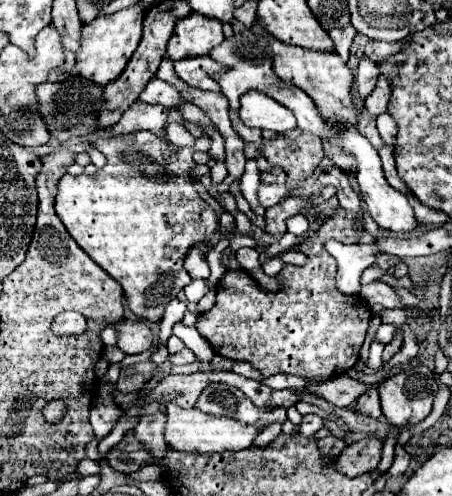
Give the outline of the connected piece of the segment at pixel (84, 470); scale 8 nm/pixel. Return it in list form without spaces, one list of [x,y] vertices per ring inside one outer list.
[[[85,457],[78,463],[78,472],[83,476],[98,474],[100,466],[98,466],[98,462]]]

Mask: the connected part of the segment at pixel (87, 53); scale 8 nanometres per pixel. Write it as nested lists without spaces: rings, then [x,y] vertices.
[[[138,2],[114,14],[100,14],[92,22],[84,24],[82,48],[76,54],[76,66],[70,72],[70,76],[82,76],[92,82],[100,82],[102,86],[118,78],[142,38],[142,20],[144,20],[144,8]]]

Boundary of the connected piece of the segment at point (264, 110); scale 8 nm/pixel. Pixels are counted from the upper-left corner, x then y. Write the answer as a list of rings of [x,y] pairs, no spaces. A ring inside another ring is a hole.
[[[246,92],[240,98],[240,120],[250,128],[290,132],[296,128],[294,114],[262,92]]]

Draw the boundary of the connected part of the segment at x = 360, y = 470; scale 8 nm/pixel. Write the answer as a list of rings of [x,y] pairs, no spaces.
[[[370,434],[354,444],[350,444],[336,460],[336,468],[340,468],[342,474],[364,474],[374,472],[382,454],[382,438],[376,434]]]

